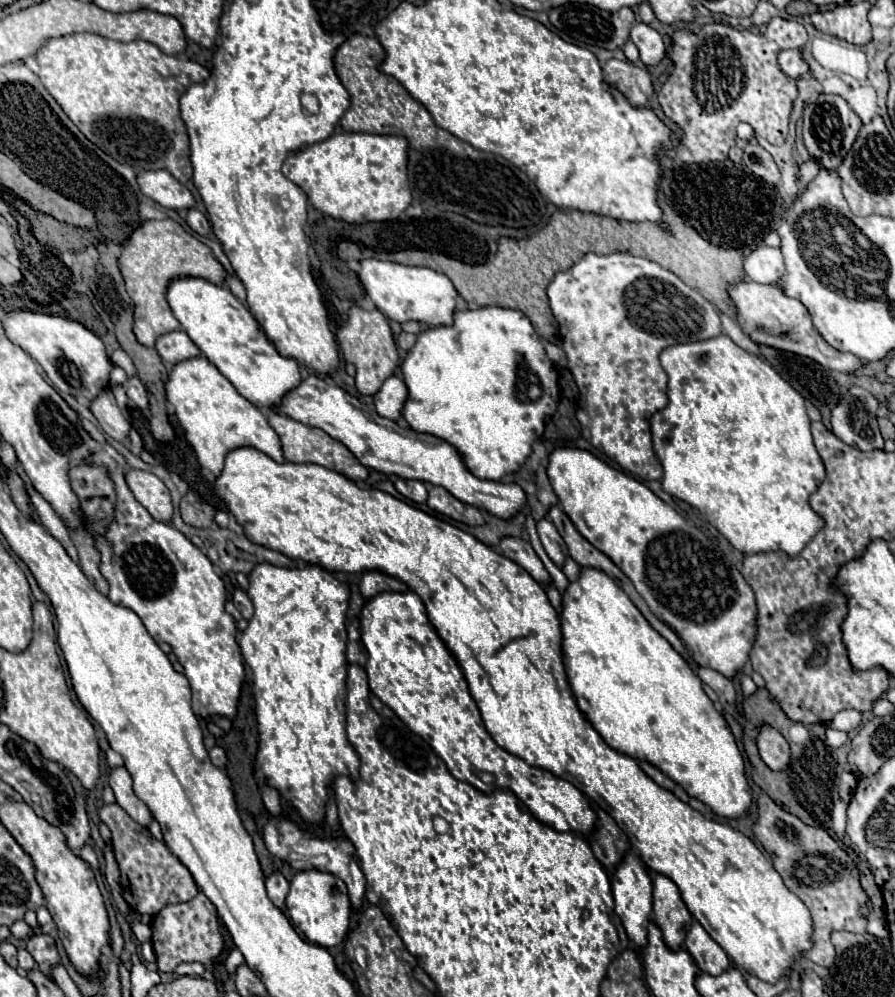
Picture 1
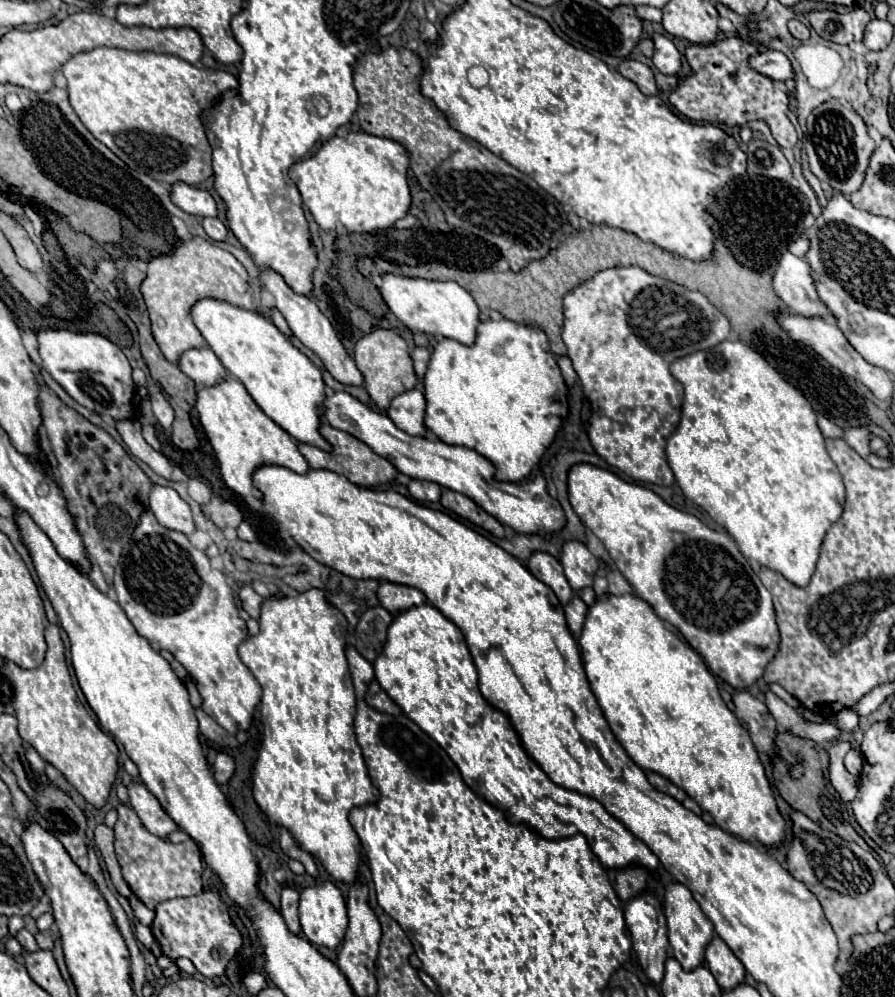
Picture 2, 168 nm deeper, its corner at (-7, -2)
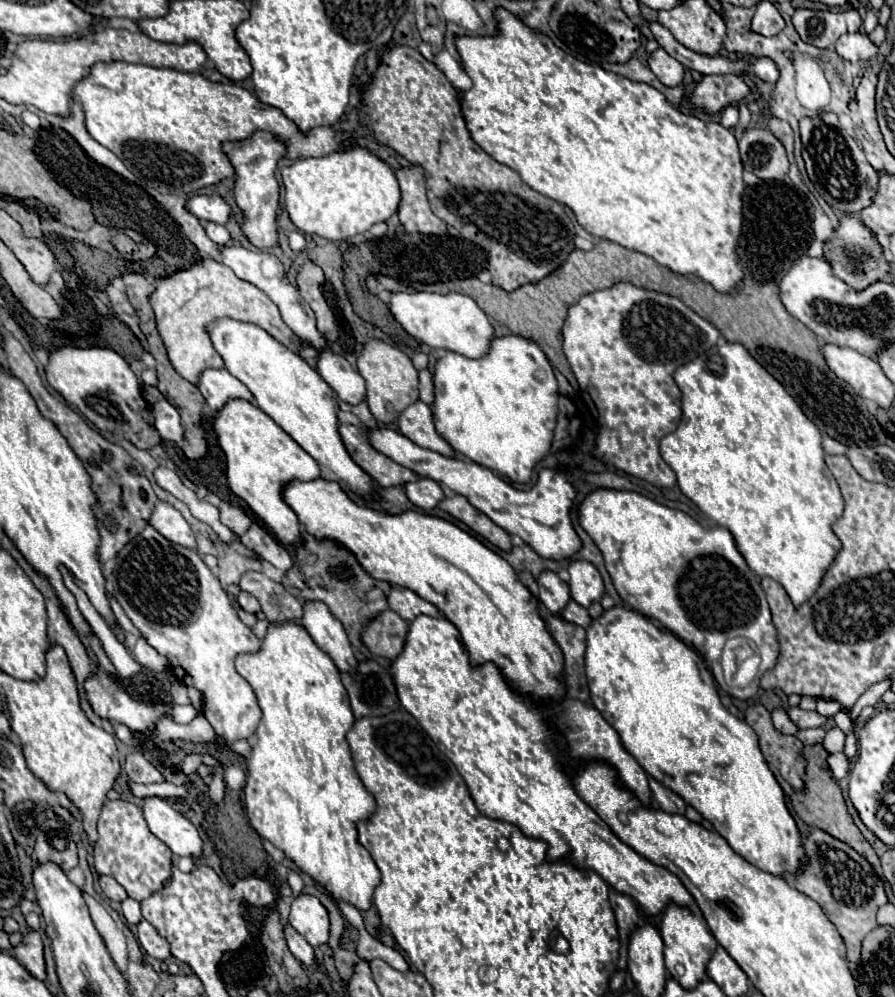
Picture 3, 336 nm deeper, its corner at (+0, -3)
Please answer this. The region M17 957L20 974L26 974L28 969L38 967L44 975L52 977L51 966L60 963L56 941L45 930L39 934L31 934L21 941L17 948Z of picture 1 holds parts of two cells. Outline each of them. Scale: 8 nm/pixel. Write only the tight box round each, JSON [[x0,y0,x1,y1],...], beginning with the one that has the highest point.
[[20,930,60,977],[17,944,36,974]]

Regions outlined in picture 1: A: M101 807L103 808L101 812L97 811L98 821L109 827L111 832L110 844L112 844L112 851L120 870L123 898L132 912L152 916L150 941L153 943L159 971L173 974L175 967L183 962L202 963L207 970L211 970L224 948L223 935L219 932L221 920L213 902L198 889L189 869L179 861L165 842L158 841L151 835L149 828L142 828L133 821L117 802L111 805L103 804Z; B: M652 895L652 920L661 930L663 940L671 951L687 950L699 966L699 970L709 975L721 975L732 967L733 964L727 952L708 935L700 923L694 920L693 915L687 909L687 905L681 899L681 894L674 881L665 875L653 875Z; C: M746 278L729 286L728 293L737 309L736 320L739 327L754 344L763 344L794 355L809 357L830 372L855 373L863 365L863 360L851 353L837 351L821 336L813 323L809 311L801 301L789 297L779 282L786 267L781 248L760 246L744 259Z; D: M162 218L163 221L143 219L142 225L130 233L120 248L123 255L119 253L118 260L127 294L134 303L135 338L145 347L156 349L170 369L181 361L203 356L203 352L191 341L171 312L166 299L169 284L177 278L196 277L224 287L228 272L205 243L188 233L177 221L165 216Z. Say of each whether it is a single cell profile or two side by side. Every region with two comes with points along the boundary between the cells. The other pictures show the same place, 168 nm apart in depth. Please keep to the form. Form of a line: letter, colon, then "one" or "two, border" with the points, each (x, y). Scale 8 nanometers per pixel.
A: two, border (199, 890), (189, 900), (166, 904), (152, 916)
B: two, border (694, 920), (684, 936), (684, 949)
C: two, border (746, 278), (748, 277), (763, 284), (778, 285)
D: two, border (182, 330), (166, 332), (155, 342), (154, 347)

